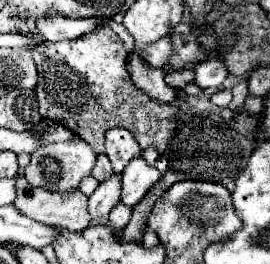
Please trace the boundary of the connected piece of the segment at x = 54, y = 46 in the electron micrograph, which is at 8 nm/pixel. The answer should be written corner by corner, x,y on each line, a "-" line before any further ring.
100,24
76,40
44,40
32,48
32,60
38,68
36,94
40,116
62,122
68,130
84,138
96,154
104,152
104,132
112,126
124,126
136,136
142,148
154,144
162,154
168,140
172,140
172,128
189,110
188,103
181,98
169,104
158,102
132,84
126,70
128,54
108,24

